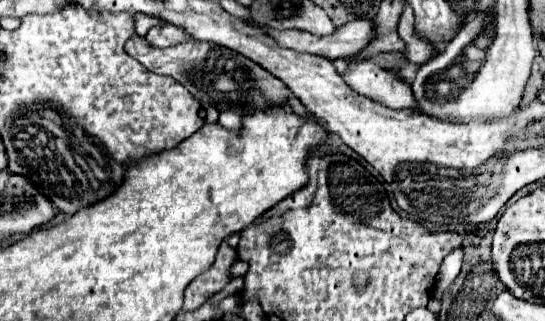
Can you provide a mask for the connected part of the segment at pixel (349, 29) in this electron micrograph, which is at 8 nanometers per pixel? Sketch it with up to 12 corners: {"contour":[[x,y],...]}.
{"contour":[[371,20],[333,36],[261,28],[281,48],[329,60],[357,54],[373,38]]}

